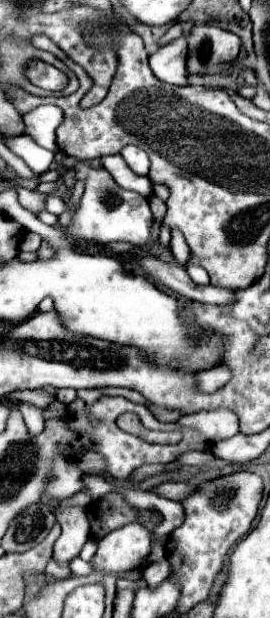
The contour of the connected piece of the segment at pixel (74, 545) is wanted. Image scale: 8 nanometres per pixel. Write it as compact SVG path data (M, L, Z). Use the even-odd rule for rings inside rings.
M65 507L65 509L57 509L57 523L61 525L61 537L55 543L55 551L53 551L53 559L57 563L69 563L73 557L79 555L83 543L89 539L89 517L85 513L87 507Z

